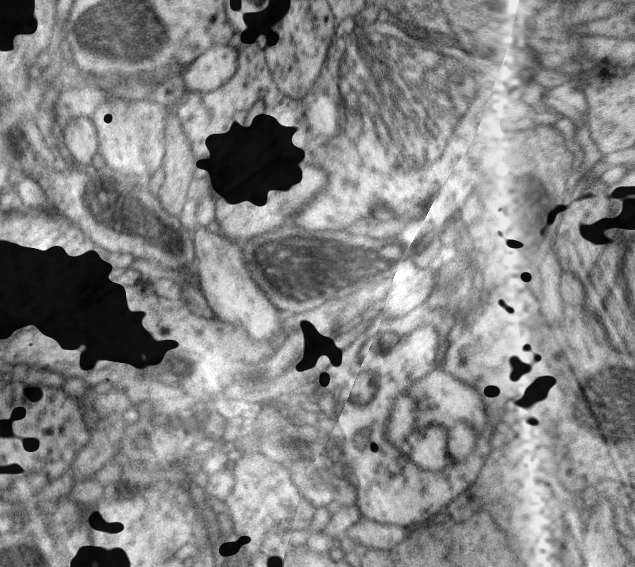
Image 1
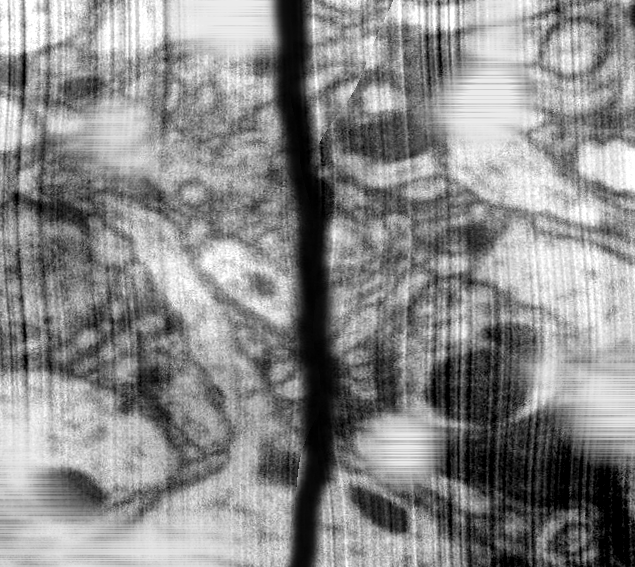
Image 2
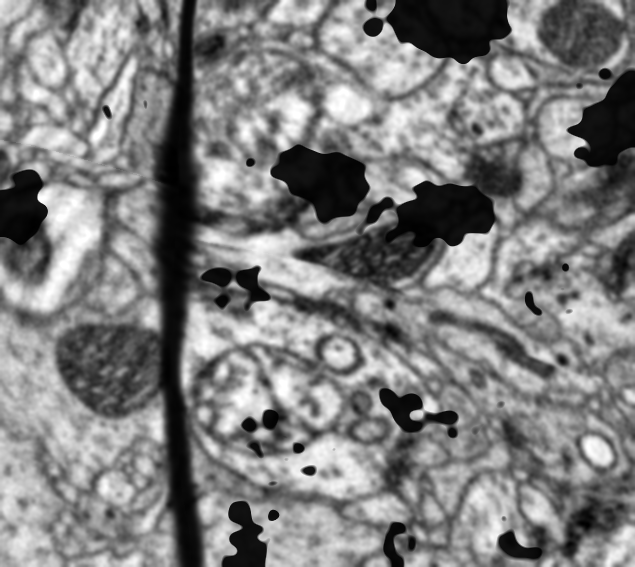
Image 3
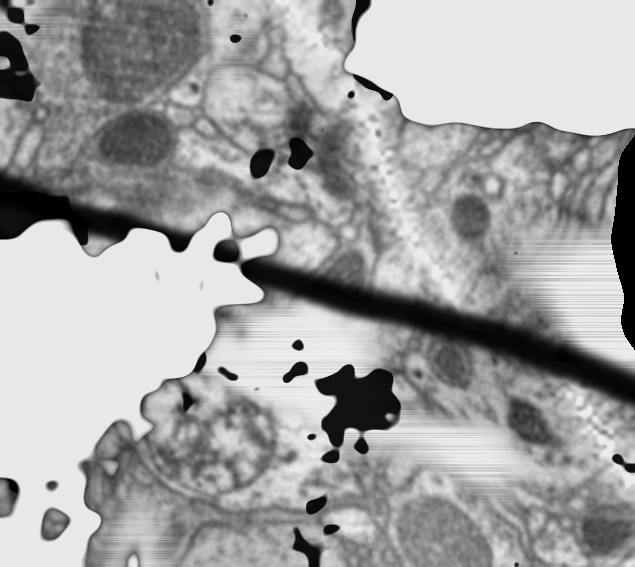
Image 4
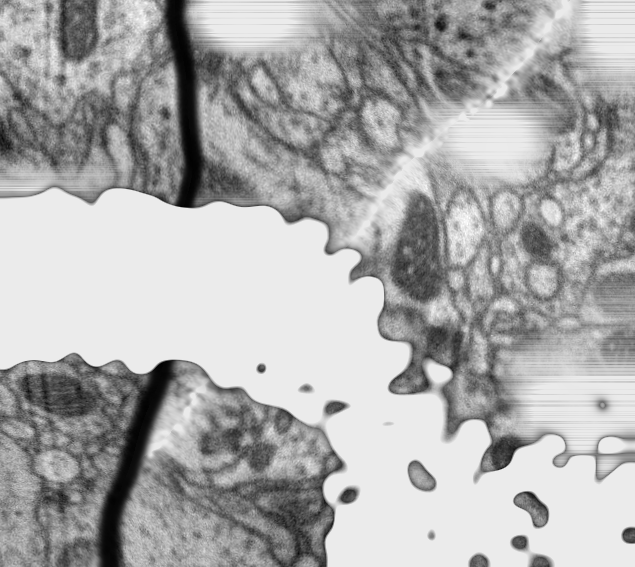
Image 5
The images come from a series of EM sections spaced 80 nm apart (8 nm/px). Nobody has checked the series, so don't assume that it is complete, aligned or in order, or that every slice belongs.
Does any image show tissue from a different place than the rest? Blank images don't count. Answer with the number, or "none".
2

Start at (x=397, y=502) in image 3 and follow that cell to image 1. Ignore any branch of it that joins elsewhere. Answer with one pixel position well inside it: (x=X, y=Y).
(x=371, y=535)

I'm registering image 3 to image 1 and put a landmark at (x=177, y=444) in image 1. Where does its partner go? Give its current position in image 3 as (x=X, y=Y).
(x=566, y=456)

